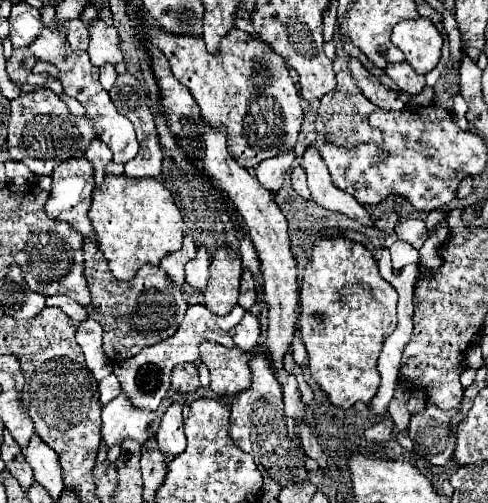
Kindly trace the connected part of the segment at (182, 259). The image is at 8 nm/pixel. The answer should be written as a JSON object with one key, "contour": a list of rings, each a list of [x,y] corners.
{"contour":[[[187,234],[185,240],[183,240],[183,248],[173,252],[173,254],[167,254],[163,260],[161,260],[161,268],[169,274],[169,278],[181,286],[185,282],[185,264],[195,258],[195,252],[197,252],[197,246],[193,242],[193,238]]]}

